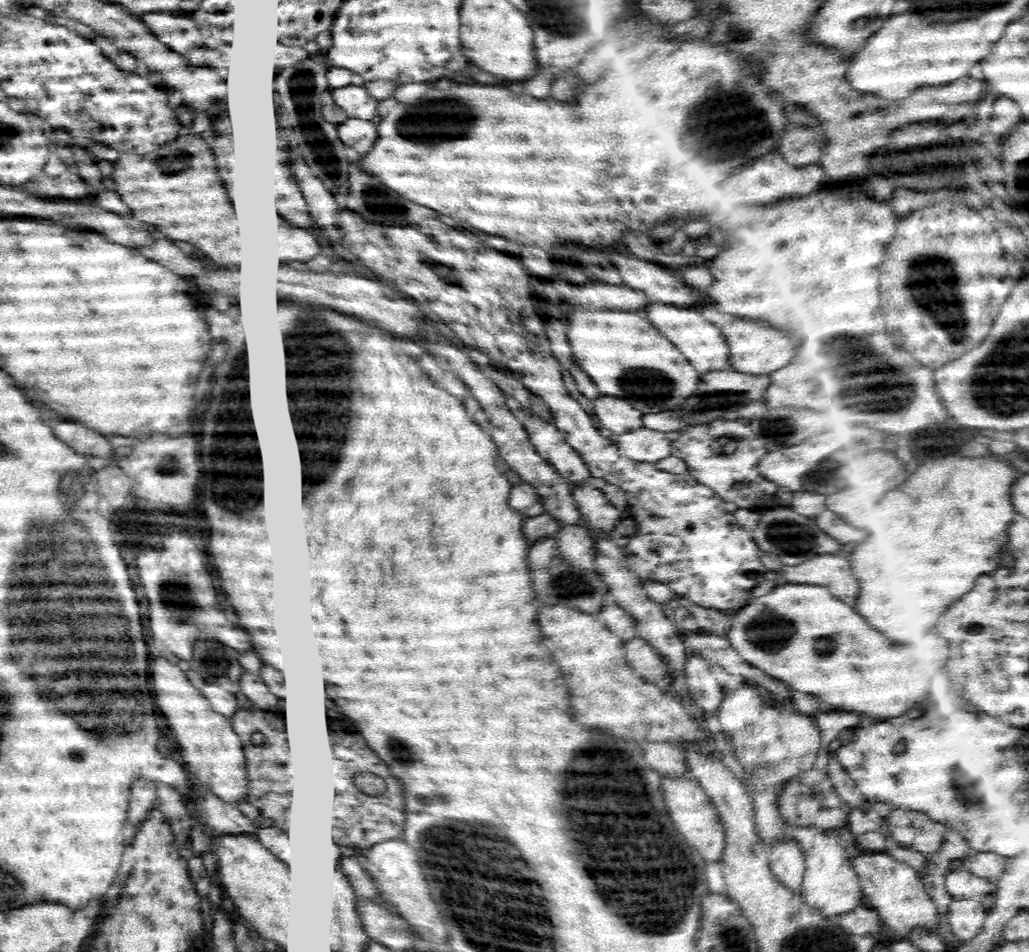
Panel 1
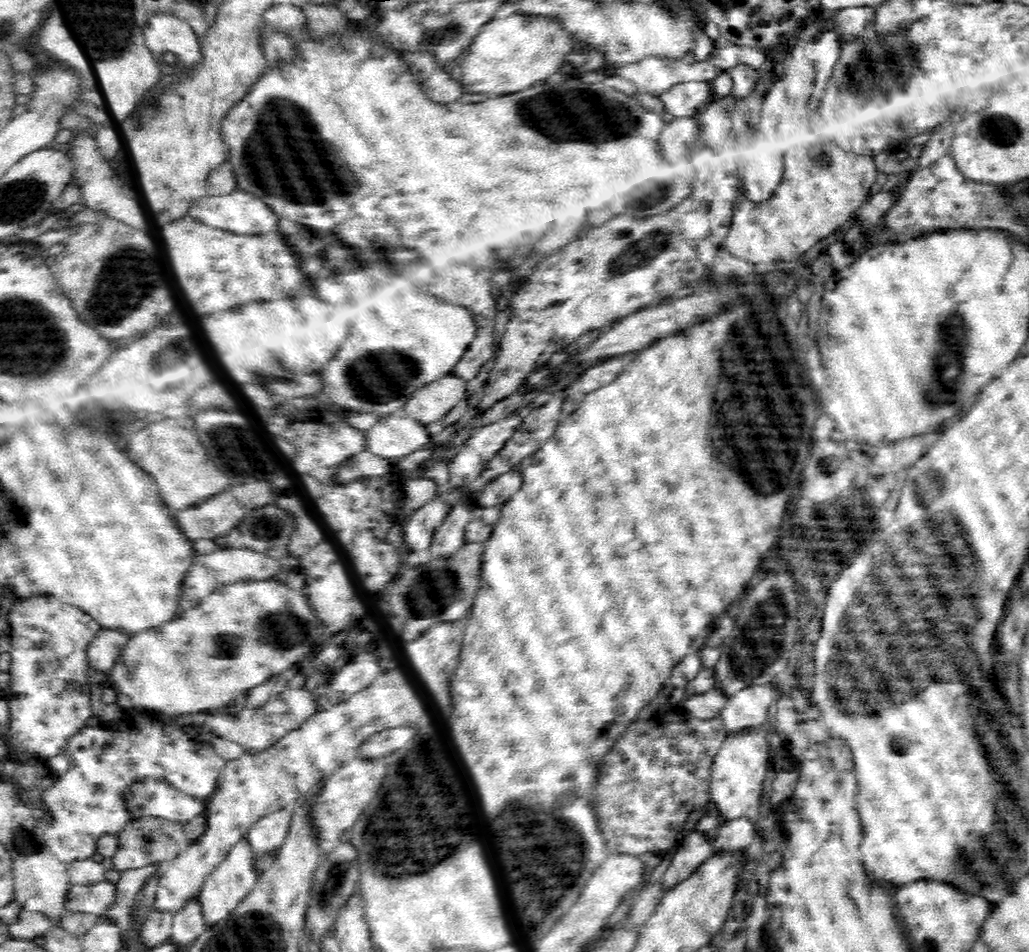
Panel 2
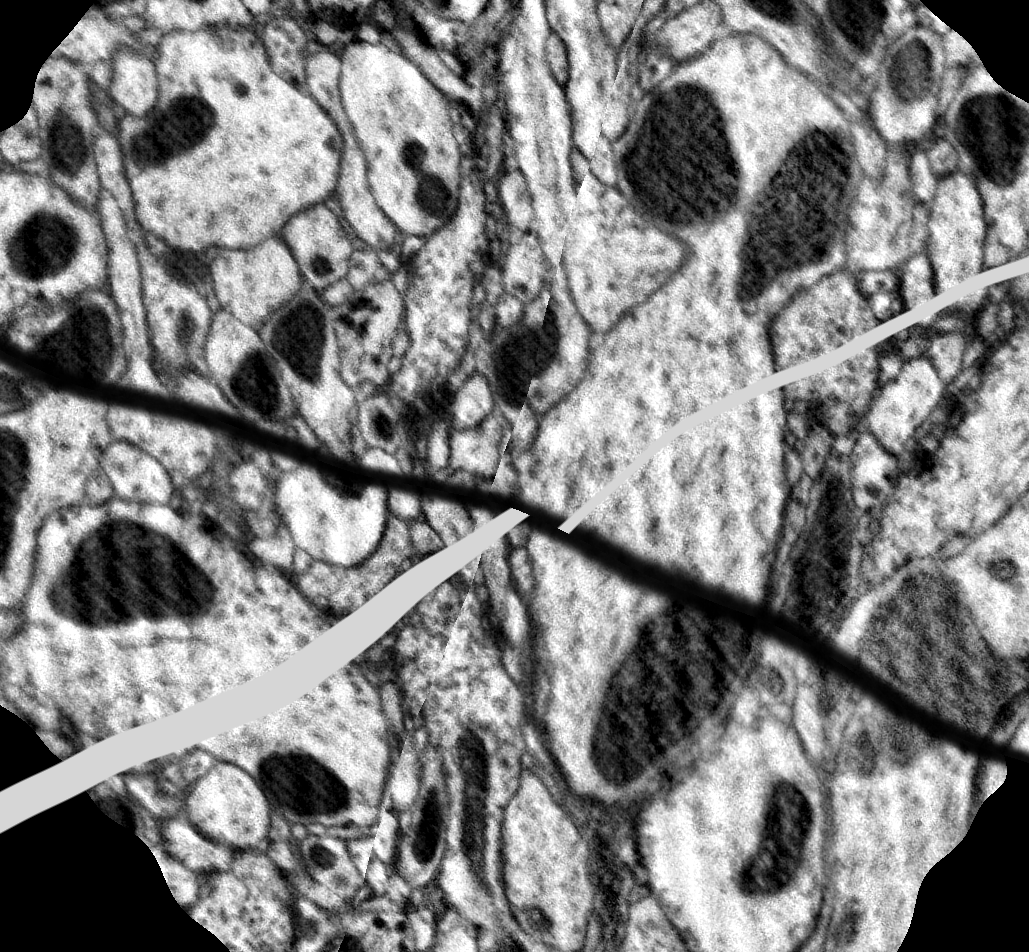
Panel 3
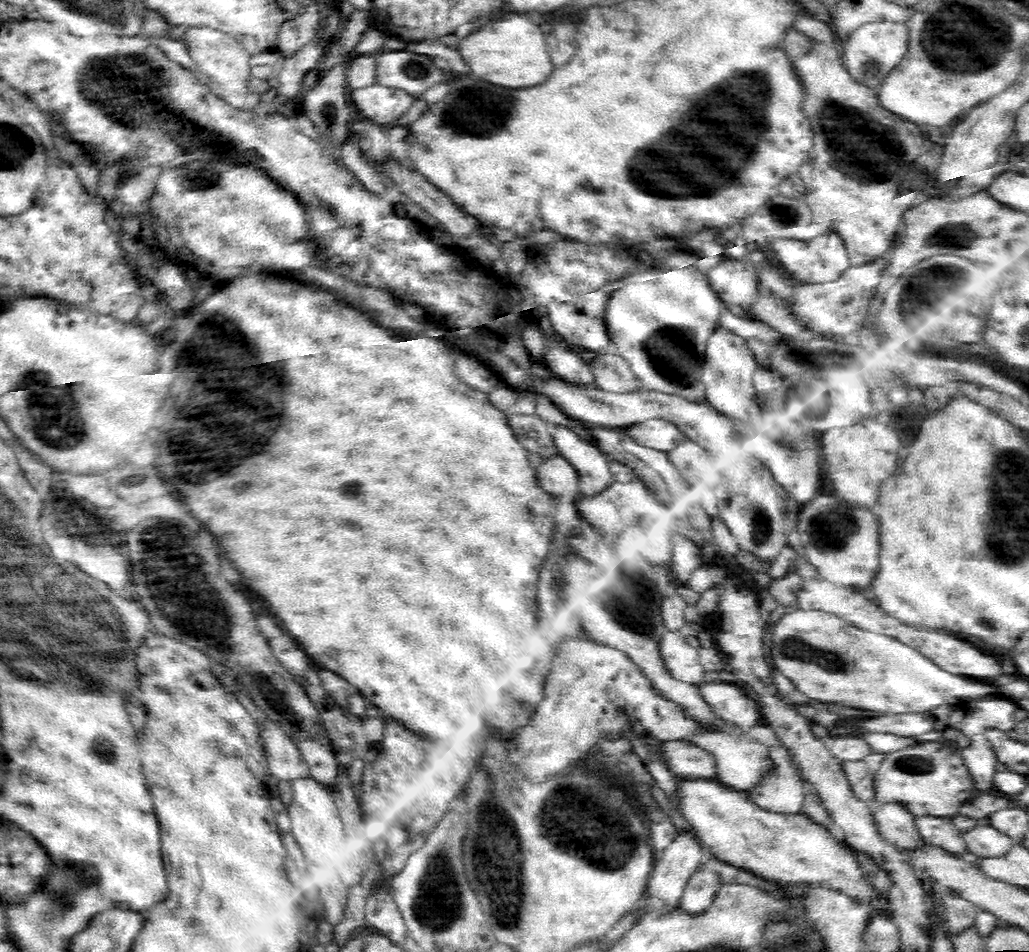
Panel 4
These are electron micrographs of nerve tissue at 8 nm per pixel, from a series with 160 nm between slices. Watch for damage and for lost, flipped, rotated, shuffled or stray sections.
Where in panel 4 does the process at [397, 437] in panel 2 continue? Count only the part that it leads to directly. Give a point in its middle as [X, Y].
[659, 436]

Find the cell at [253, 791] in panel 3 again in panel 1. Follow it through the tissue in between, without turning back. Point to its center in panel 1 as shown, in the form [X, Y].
[495, 36]

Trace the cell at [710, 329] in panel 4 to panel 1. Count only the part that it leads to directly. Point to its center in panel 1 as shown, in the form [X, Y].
[629, 359]

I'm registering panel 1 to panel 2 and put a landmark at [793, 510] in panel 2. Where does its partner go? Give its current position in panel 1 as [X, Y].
[194, 514]

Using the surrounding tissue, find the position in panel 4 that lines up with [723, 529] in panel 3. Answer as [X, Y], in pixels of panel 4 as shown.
[323, 584]

